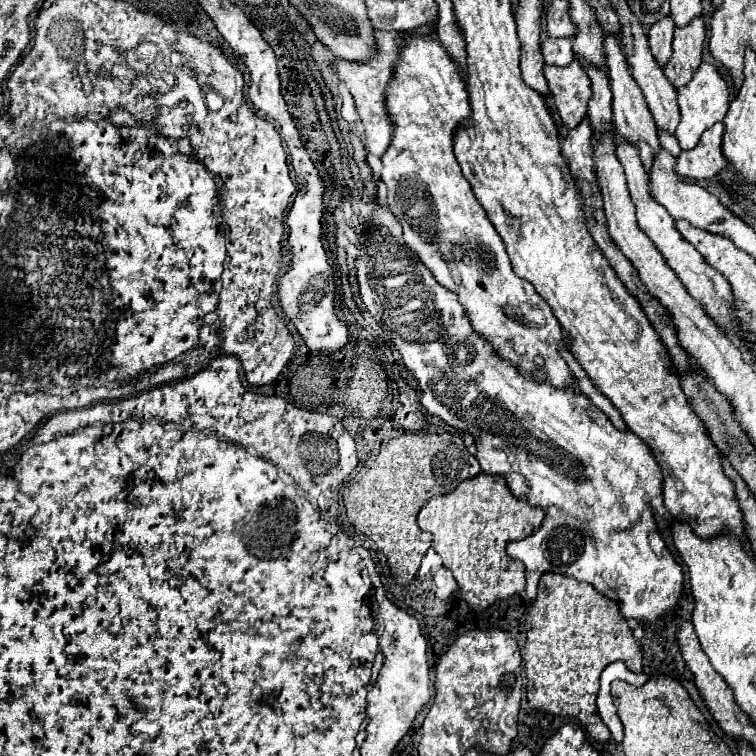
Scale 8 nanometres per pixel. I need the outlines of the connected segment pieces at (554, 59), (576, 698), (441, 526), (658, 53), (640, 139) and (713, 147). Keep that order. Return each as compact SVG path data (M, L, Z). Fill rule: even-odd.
M546 38L542 42L542 56L546 64L568 66L574 60L572 38Z
M544 572L538 582L538 596L530 604L526 616L522 660L528 678L526 696L530 706L580 720L588 734L598 742L610 740L608 728L596 708L600 672L616 660L624 660L628 668L642 670L640 644L632 636L618 604L588 586L588 582L556 572Z
M480 472L460 482L452 492L432 496L418 514L418 526L430 532L434 550L442 556L446 568L452 570L460 586L462 598L472 610L482 610L496 600L508 598L524 588L524 566L520 560L508 558L504 546L510 540L530 536L544 518L544 510L532 508L514 495L508 496L502 476Z
M664 16L660 22L652 24L652 28L648 32L650 50L652 50L654 58L658 58L660 66L672 54L672 34L674 34L674 28L676 28L676 24L674 24L672 16Z
M606 36L606 58L608 58L608 68L610 68L610 86L612 86L612 110L614 110L614 126L616 132L622 140L634 144L640 152L640 160L646 172L650 172L656 154L660 152L660 140L658 140L658 132L656 132L656 124L652 114L648 112L644 94L640 90L640 86L636 86L636 80L632 78L628 64L626 64L626 56L620 50L620 46L616 46L616 40L612 36Z
M716 122L712 128L708 128L708 132L702 134L700 142L694 148L680 152L676 172L682 178L702 180L702 178L712 178L714 174L724 170L728 166L728 160L724 160L720 148L722 134L724 134L722 122Z

